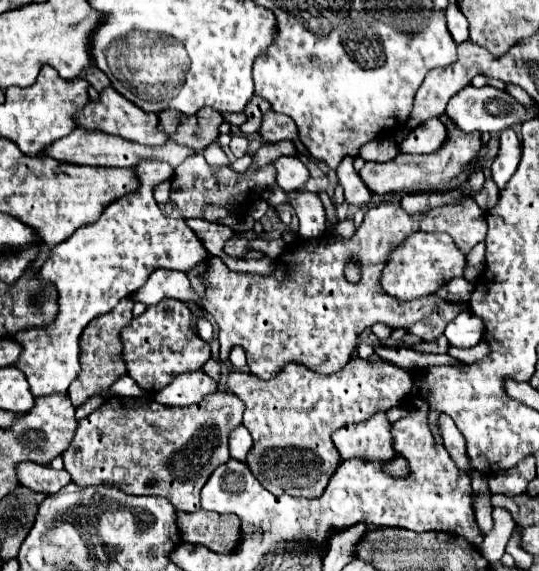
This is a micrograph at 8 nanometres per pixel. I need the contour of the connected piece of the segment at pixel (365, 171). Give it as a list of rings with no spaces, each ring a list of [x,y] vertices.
[[[459,127],[449,129],[447,141],[441,145],[439,151],[429,155],[409,155],[399,153],[393,161],[387,163],[365,163],[359,171],[361,181],[371,189],[371,193],[383,195],[383,193],[395,193],[395,191],[439,191],[447,187],[453,179],[459,177],[459,173],[475,163],[475,155],[481,149],[479,133],[463,133]]]

